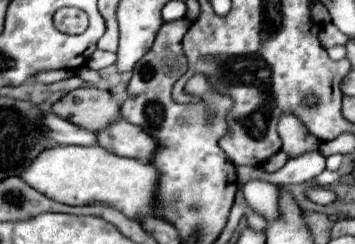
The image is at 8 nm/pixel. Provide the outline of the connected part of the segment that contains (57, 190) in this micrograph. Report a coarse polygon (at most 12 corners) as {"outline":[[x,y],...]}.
{"outline":[[52,146],[20,172],[44,196],[154,214],[150,162]]}

